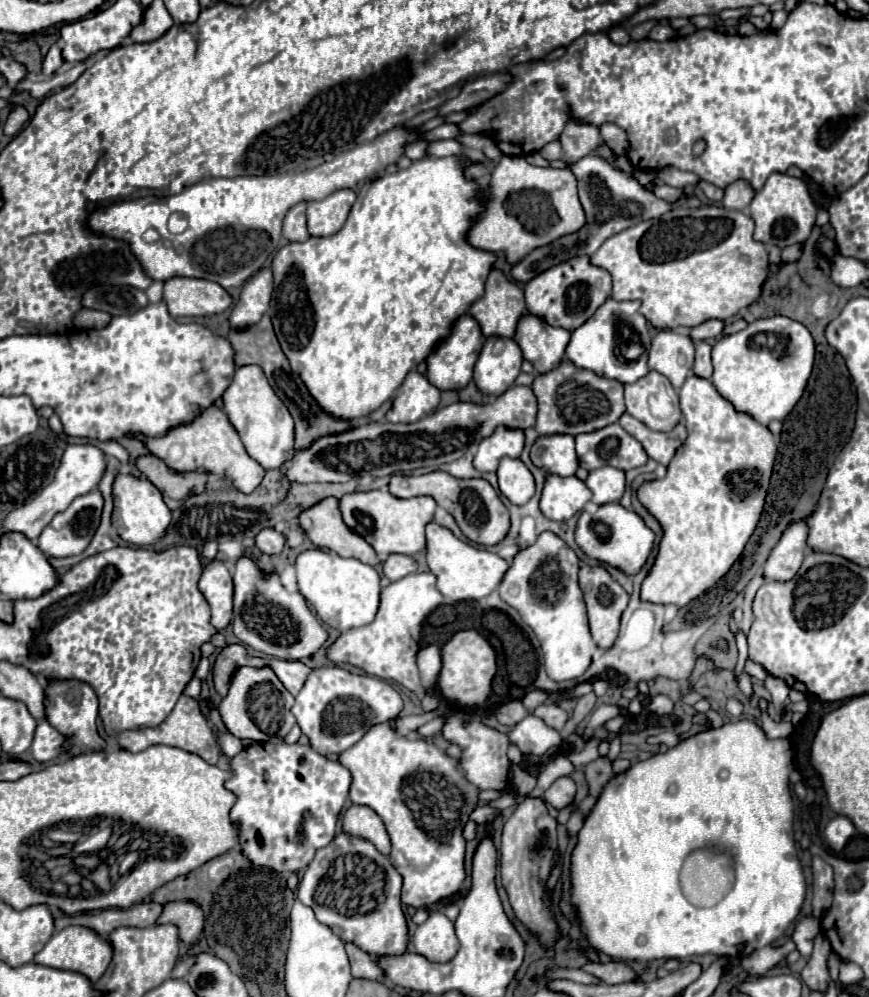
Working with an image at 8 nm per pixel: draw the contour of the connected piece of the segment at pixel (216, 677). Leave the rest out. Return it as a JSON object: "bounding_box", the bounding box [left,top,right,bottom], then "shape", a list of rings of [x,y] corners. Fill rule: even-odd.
{"bounding_box":[213,643,267,695],"shape":[[[233,643],[233,645],[223,647],[221,653],[217,655],[215,665],[213,665],[213,683],[215,683],[217,693],[219,695],[227,693],[231,675],[235,673],[237,667],[241,667],[241,665],[261,667],[265,663],[267,663],[267,659],[263,659],[263,657],[251,657],[243,643]]]}

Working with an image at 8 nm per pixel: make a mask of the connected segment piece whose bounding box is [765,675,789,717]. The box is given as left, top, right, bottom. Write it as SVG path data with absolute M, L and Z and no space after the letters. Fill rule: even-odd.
M767 677L765 679L765 687L767 687L767 691L771 693L771 703L775 707L778 714L782 717L786 714L783 710L783 705L787 701L787 695L789 695L789 687L781 681L781 679L777 679L777 677Z

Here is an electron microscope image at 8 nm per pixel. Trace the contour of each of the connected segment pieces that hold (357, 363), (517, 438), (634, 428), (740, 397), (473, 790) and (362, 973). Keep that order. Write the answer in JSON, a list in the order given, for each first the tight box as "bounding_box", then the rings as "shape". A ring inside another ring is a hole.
[{"bounding_box":[269,157,495,421],"shape":[[[427,157],[421,161],[413,161],[411,167],[401,169],[397,173],[389,173],[373,181],[367,181],[361,187],[357,201],[353,203],[349,217],[339,233],[329,237],[309,237],[303,243],[287,243],[275,253],[271,263],[275,289],[273,289],[273,301],[269,307],[275,335],[279,339],[279,345],[285,357],[291,363],[291,371],[301,377],[311,397],[315,397],[315,401],[319,401],[319,407],[327,409],[331,417],[347,417],[347,421],[359,419],[359,417],[365,417],[367,413],[373,413],[375,409],[379,409],[379,405],[389,401],[393,393],[397,391],[397,387],[403,383],[405,375],[413,367],[417,367],[417,363],[421,363],[431,353],[431,349],[437,347],[439,341],[443,341],[449,335],[453,321],[459,315],[463,315],[467,307],[483,295],[483,285],[493,267],[495,255],[489,251],[479,251],[471,247],[465,239],[467,229],[471,227],[471,217],[483,211],[483,203],[479,199],[483,193],[483,187],[477,181],[467,181],[463,177],[463,165],[467,163],[469,163],[467,157]]]},{"bounding_box":[473,429,523,471],"shape":[[[495,429],[491,437],[485,437],[479,443],[479,451],[473,459],[475,469],[495,471],[503,457],[519,457],[523,451],[523,431],[521,429]]]},{"bounding_box":[619,413,687,465],"shape":[[[623,413],[623,417],[619,419],[619,425],[645,447],[645,451],[651,459],[655,459],[657,463],[663,463],[663,465],[667,465],[673,459],[677,447],[687,439],[683,421],[679,421],[679,425],[675,425],[675,429],[671,429],[671,433],[663,433],[663,431],[647,429],[647,425],[637,421],[629,413]]]},{"bounding_box":[711,315,815,425],"shape":[[[777,315],[771,319],[753,321],[745,329],[721,337],[713,345],[711,357],[715,367],[711,381],[717,391],[727,397],[731,405],[735,405],[737,413],[747,413],[761,425],[767,425],[771,419],[783,421],[803,395],[813,369],[815,343],[805,325]],[[773,335],[785,339],[781,353],[773,349],[773,345],[769,345],[769,337]]]},{"bounding_box":[339,723,479,909],"shape":[[[383,723],[383,725],[373,725],[351,749],[339,753],[339,763],[345,765],[353,775],[349,789],[351,803],[369,805],[385,821],[393,845],[389,859],[395,865],[395,869],[403,875],[401,901],[405,905],[419,909],[419,907],[431,907],[437,901],[455,895],[461,889],[461,883],[465,881],[465,867],[463,867],[465,839],[461,831],[463,825],[467,823],[469,813],[479,803],[477,799],[479,789],[465,781],[463,773],[457,769],[457,759],[447,757],[443,749],[427,743],[425,739],[409,741],[397,735],[389,727],[389,723]]]},{"bounding_box":[345,941,383,981],"shape":[[[349,941],[345,943],[345,949],[347,949],[349,961],[351,961],[353,977],[365,977],[365,979],[379,979],[379,981],[383,981],[381,969],[377,967],[377,961],[369,953],[363,953],[355,943],[349,943]]]}]

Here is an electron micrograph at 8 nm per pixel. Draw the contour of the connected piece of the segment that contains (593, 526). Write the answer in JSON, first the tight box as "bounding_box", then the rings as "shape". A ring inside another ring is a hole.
{"bounding_box":[575,503,653,575],"shape":[[[611,503],[611,505],[601,505],[595,513],[581,511],[577,519],[575,541],[587,557],[609,563],[629,575],[635,575],[651,553],[653,531],[645,527],[645,523],[637,513],[621,507],[619,503]]]}

